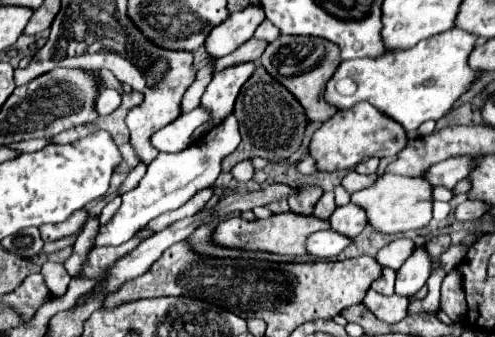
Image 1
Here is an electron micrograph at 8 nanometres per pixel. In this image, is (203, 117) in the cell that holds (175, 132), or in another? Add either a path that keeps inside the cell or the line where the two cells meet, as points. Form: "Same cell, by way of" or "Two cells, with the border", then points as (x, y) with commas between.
Same cell, by way of (189, 125)

